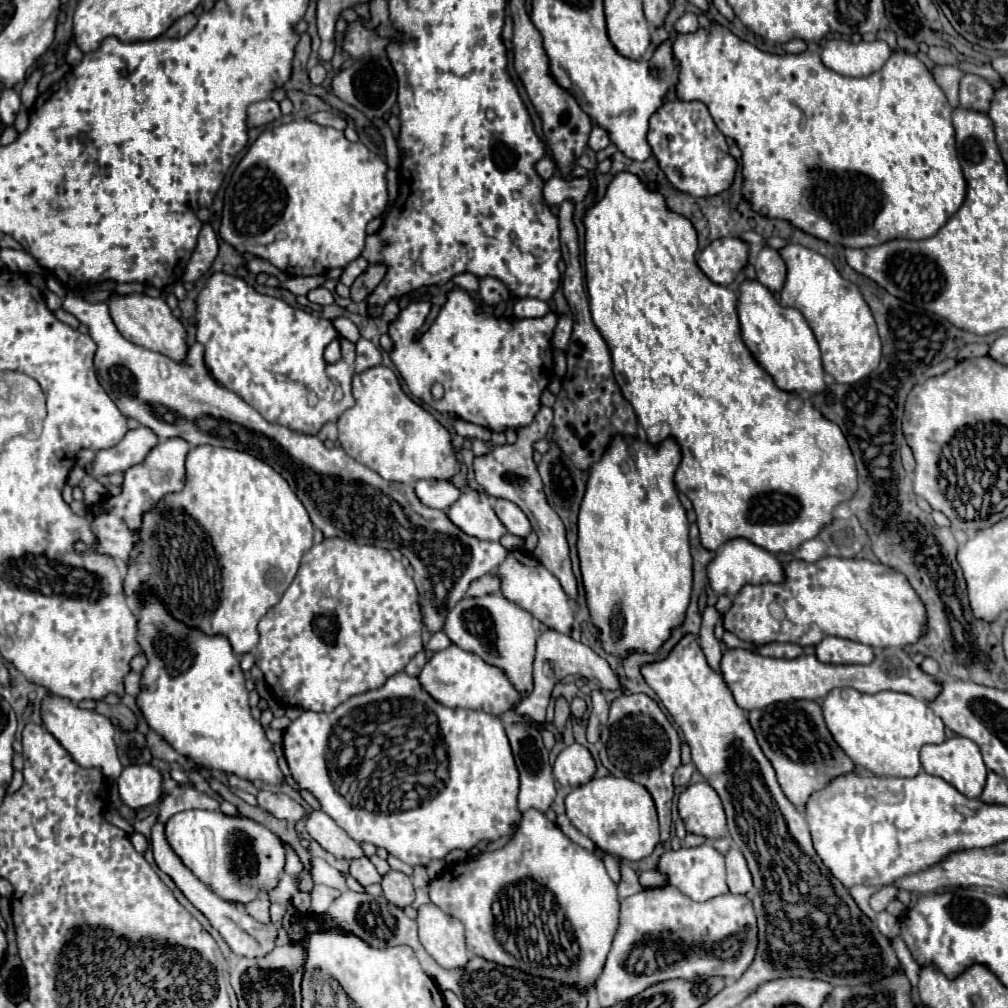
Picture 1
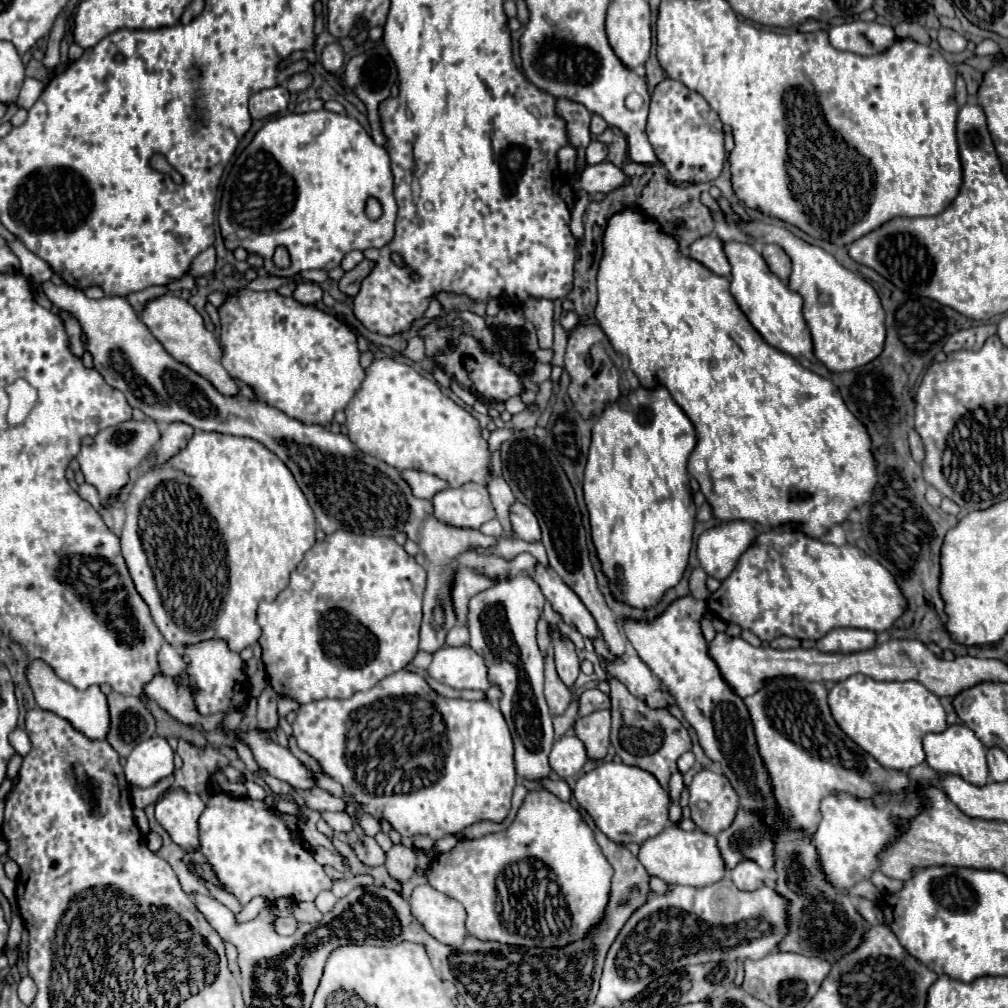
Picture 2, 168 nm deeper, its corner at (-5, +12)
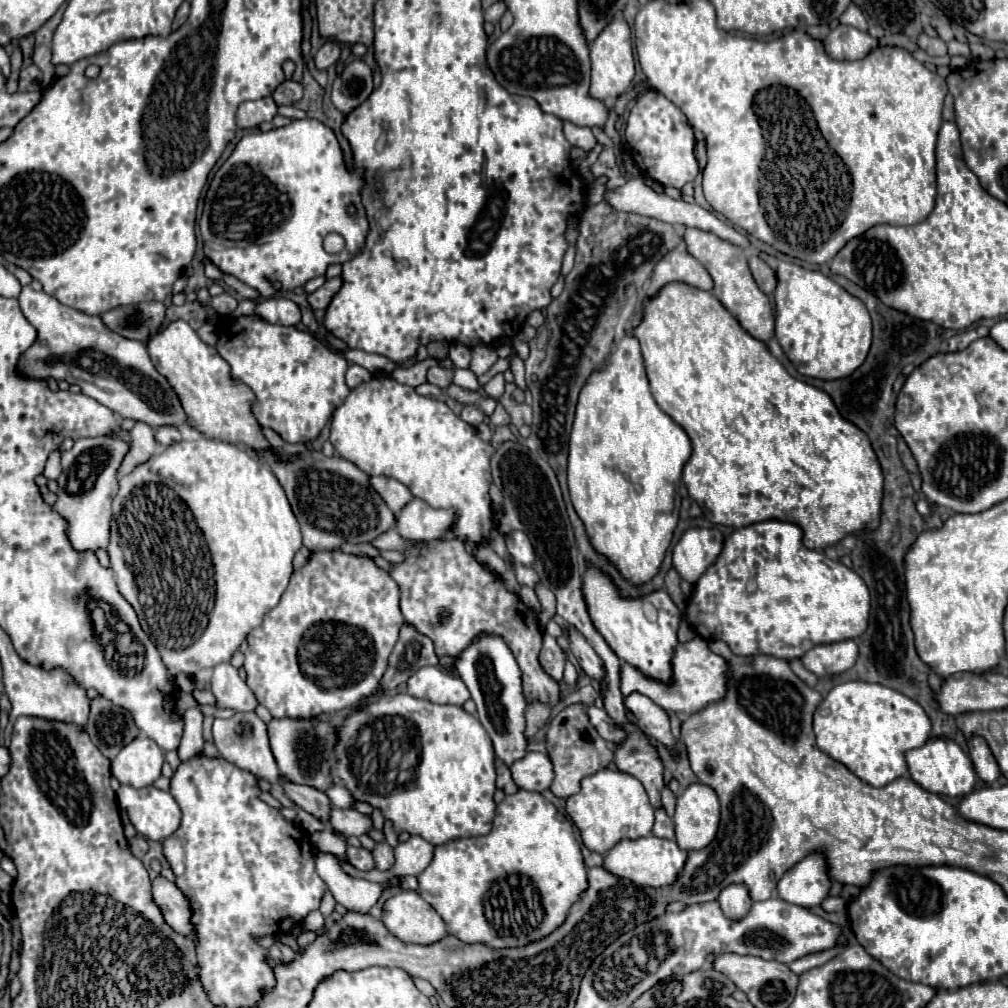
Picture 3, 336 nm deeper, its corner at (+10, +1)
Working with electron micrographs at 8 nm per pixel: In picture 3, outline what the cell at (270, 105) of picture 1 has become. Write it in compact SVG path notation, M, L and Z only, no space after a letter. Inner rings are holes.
M271 96L261 100L243 102L237 110L237 126L239 128L255 128L261 122L271 122L271 118L277 114L277 104Z

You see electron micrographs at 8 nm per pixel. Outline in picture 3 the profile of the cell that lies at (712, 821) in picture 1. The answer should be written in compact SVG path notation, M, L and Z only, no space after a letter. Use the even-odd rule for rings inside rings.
M691 784L677 798L675 842L681 850L693 852L705 848L719 828L719 800L707 784Z

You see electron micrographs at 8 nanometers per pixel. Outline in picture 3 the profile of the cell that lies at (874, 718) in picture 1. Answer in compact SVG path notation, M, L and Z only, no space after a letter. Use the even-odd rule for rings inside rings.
M853 680L853 682L837 684L827 694L827 698L817 706L815 716L813 716L813 730L815 730L817 746L821 752L845 764L863 782L871 786L885 786L899 776L907 776L905 752L911 748L919 748L921 744L927 742L929 732L931 732L931 720L925 714L925 710L915 700L907 698L905 694L893 688L885 688L881 684Z

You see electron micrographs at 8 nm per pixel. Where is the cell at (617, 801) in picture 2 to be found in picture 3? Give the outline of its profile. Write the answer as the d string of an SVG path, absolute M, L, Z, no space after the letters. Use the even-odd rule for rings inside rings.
M609 768L581 780L581 792L567 798L567 814L579 828L583 844L599 854L609 852L619 840L649 836L653 828L653 808L643 784L627 772Z

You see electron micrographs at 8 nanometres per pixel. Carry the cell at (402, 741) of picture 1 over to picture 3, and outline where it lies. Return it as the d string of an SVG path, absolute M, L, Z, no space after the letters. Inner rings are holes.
M395 694L395 696L383 696L379 700L375 700L373 704L369 704L367 708L363 708L361 712L351 714L349 718L345 718L339 724L339 744L335 746L335 778L339 782L343 782L351 794L357 800L365 800L369 802L373 808L381 808L381 812L385 814L385 818L389 818L393 822L395 832L409 832L411 836L421 836L431 844L445 844L449 840L455 838L471 838L471 836L483 836L491 832L493 826L493 816L495 816L495 802L493 802L493 792L495 792L495 766L493 766L493 744L489 740L489 734L485 732L485 728L481 728L481 722L467 714L461 706L453 706L453 704L433 704L429 700L419 700L413 698L409 694Z

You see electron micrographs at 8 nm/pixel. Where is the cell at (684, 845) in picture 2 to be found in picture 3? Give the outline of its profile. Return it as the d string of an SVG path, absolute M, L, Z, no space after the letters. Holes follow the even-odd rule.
M643 836L641 840L621 840L603 856L603 868L619 878L629 878L639 886L669 886L677 880L683 864L687 860L687 852L679 850L675 840L663 840L657 836Z

